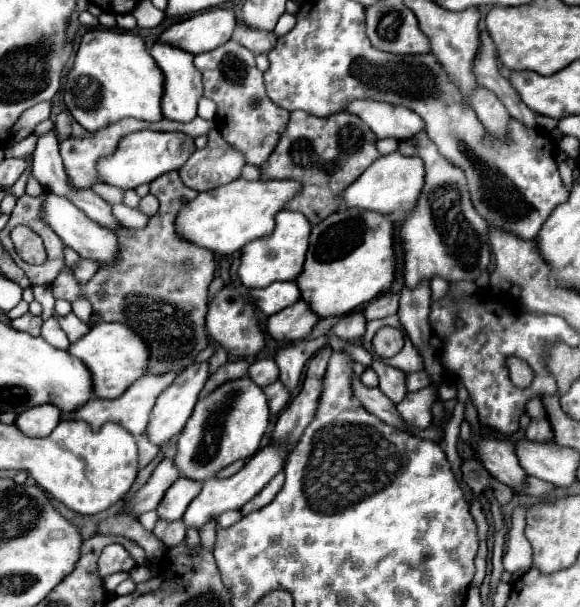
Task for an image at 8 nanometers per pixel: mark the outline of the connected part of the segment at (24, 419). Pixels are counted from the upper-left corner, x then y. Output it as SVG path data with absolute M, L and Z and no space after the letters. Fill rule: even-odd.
M42 405L42 407L30 407L30 411L24 411L16 417L16 427L26 435L26 437L34 437L34 435L50 435L52 429L60 423L62 419L62 411L54 405Z

